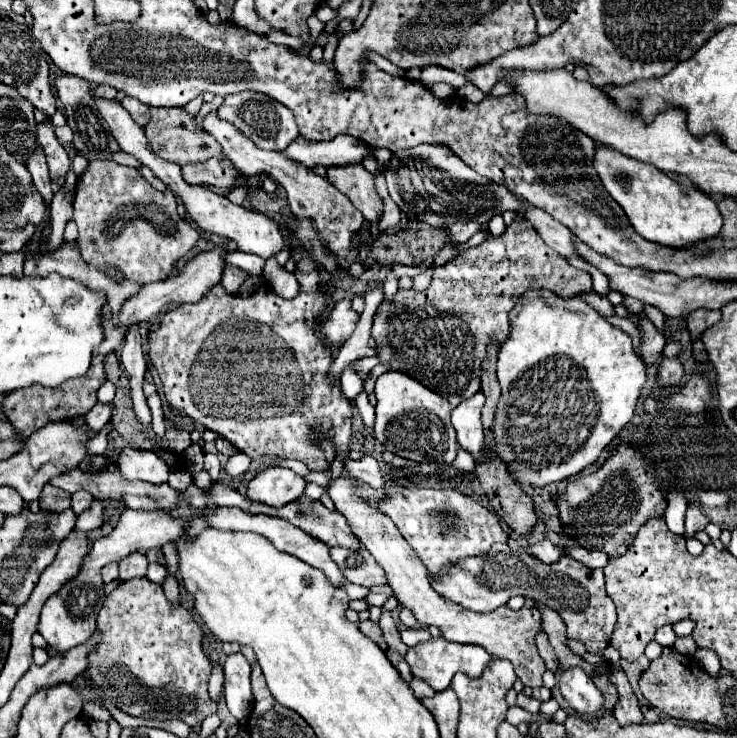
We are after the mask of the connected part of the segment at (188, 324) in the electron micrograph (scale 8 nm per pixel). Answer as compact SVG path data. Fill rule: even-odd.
M301 259L301 261L297 261L295 277L297 277L297 281L299 281L299 285L301 285L301 291L299 291L299 295L297 295L295 299L281 299L281 297L277 297L277 295L271 291L271 287L269 287L267 283L263 283L263 285L261 285L255 293L251 293L247 299L241 299L241 297L237 297L237 295L229 295L229 293L223 289L223 285L217 285L217 287L213 287L213 291L209 291L201 301L189 303L189 305L179 305L179 307L175 307L175 309L167 311L167 313L163 315L159 327L153 329L153 331L149 331L149 335L147 335L147 349L149 349L147 355L149 355L149 361L151 361L151 365L157 369L159 377L161 377L165 399L167 399L167 403L169 403L173 409L181 411L183 415L193 417L193 419L199 421L203 427L207 427L207 429L219 433L223 439L231 441L239 451L245 451L251 459L257 459L257 457L263 457L263 455L279 455L279 457L299 459L299 461L307 463L309 469L313 469L313 471L323 471L323 469L327 469L329 463L327 463L327 459L325 459L325 455L323 455L323 449L319 447L319 443L311 443L311 433L317 431L317 429L315 429L315 423L319 423L319 431L321 431L321 433L327 433L327 437L329 437L329 431L333 431L335 445L337 445L337 453L341 453L341 455L345 457L345 467L347 467L349 475L351 475L353 479L357 479L357 481L363 481L363 483L371 485L375 491L383 493L383 491L385 491L385 479L383 479L383 475L381 475L379 461L377 461L375 457L363 457L363 459L359 459L359 461L349 459L349 455L347 455L347 435L345 435L345 433L351 433L353 407L351 407L351 401L345 399L345 395L341 393L339 385L331 385L331 383L325 379L327 373L329 373L329 365L331 365L331 351L323 345L323 341L319 339L319 335L317 335L317 331L315 331L315 329L317 329L317 319L319 319L321 309L323 309L323 305L325 305L325 299L323 299L323 295L321 295L321 291L319 291L319 267L317 267L317 263L315 263L313 259ZM211 333L213 333L213 355L199 355L203 343L211 337Z

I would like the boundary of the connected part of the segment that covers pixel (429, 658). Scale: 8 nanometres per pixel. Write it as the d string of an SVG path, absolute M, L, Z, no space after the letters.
M443 635L437 637L437 639L431 639L431 641L421 641L417 643L415 647L411 647L407 651L407 663L411 667L411 673L415 677L421 677L425 679L435 691L443 691L449 687L451 683L451 677L461 671L465 675L469 675L471 679L477 679L481 677L481 673L485 671L487 663L491 663L491 655L483 649L483 647L477 647L477 645L461 645L461 643L451 643L447 641Z

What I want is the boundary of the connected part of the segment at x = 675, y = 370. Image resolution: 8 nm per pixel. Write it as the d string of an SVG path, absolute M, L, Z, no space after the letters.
M663 357L661 363L659 363L659 379L657 379L657 383L661 387L675 387L675 385L681 383L681 379L683 379L681 361L677 357L671 357L671 359Z

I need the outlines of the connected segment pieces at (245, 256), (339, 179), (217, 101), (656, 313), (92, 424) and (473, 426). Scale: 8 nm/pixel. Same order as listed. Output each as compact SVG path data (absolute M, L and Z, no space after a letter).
M229 251L227 253L227 265L235 265L235 267L247 271L249 275L261 275L265 261L257 255L249 255L249 253L241 253L241 251Z
M345 165L345 167L329 167L327 179L333 187L345 193L351 203L363 213L363 217L371 223L379 221L383 215L383 201L375 193L373 175L365 171L363 165Z
M216 95L214 99L209 103L203 103L199 114L195 117L197 123L197 129L203 129L202 121L205 115L209 114L211 111L218 109L218 107L223 103L224 97Z
M644 304L644 309L647 318L654 324L660 333L664 334L664 314L659 310L655 310L657 308L649 304Z
M97 403L87 415L85 415L85 421L89 425L89 429L93 429L95 433L101 431L105 427L105 423L111 419L111 413L113 413L113 403Z
M479 391L477 395L473 395L471 399L461 401L453 411L451 411L451 419L453 419L453 427L457 431L457 441L463 449L467 449L469 453L473 453L475 463L479 463L483 459L483 427L481 427L481 409L485 403L485 395Z

